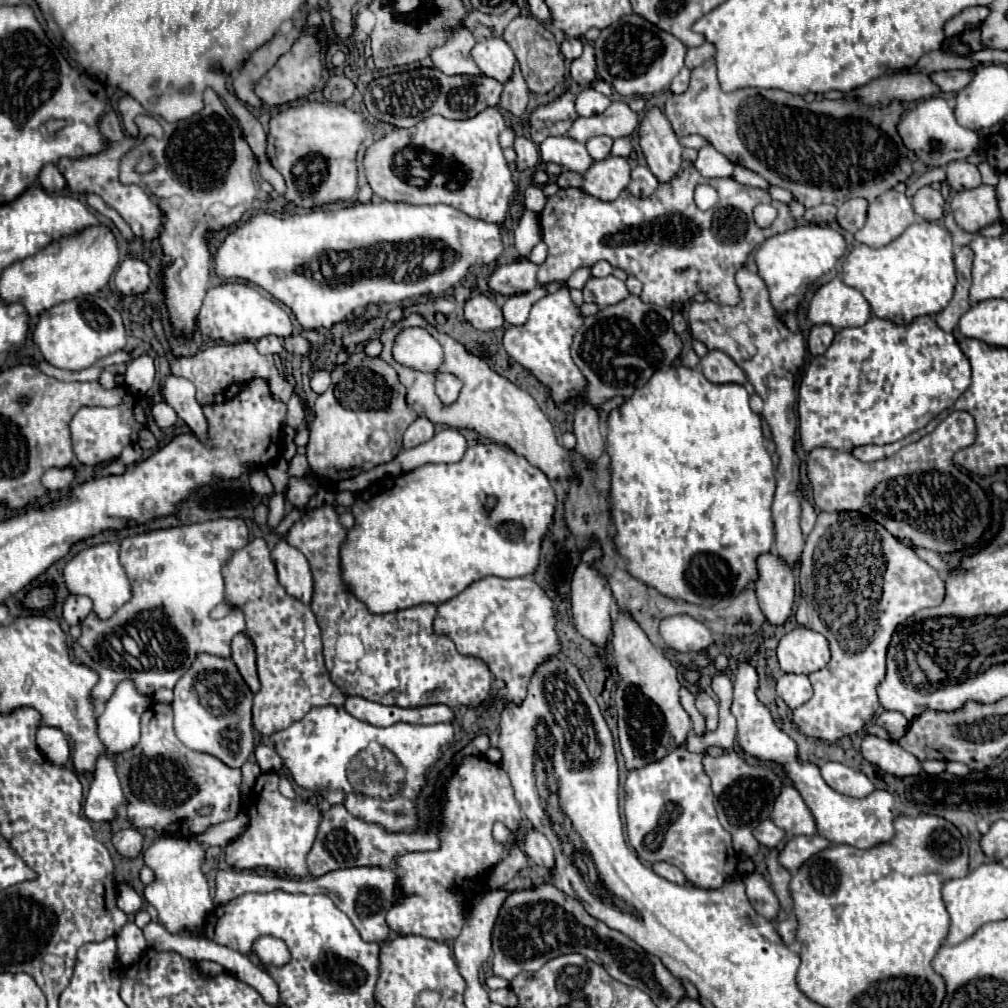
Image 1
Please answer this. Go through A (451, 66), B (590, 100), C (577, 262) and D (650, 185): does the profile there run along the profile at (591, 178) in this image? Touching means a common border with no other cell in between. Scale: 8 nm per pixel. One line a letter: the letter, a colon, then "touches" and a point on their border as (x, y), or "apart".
A: apart
B: apart
C: touches (592, 195)
D: touches (630, 176)

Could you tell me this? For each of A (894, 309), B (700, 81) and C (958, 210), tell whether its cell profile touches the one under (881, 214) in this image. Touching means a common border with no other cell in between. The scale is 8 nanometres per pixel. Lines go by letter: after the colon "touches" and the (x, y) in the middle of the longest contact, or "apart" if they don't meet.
A: touches (890, 241)
B: touches (880, 195)
C: apart

